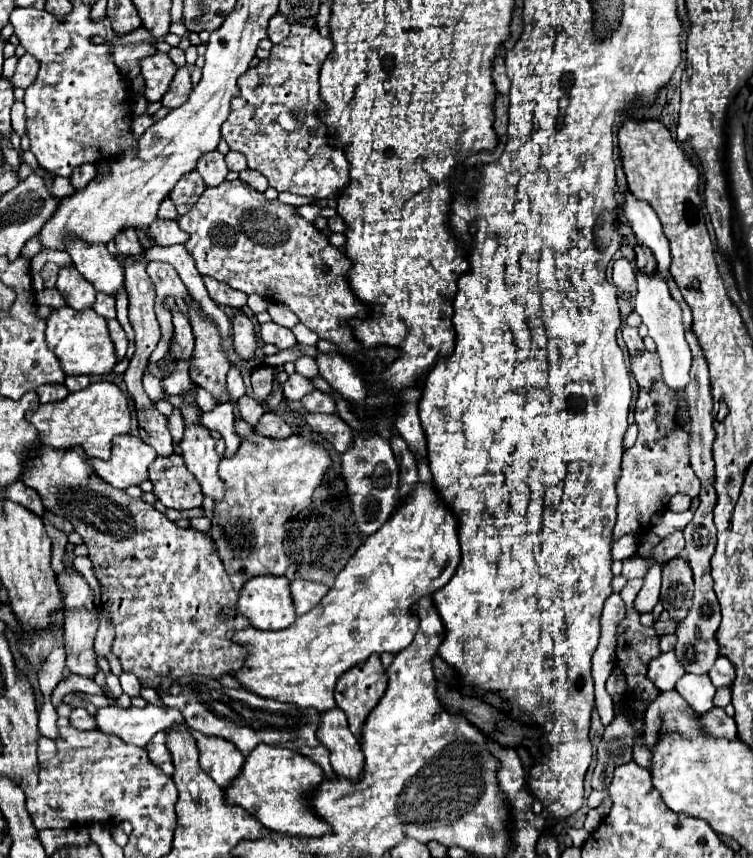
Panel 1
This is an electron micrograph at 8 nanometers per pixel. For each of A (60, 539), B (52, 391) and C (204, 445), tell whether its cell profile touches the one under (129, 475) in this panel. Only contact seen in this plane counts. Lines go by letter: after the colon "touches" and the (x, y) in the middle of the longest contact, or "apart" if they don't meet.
A: apart
B: apart
C: apart

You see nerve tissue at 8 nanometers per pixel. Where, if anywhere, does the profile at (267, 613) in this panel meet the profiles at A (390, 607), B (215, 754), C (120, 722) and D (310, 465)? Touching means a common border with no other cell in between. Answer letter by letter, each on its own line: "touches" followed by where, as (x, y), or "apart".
A: touches (273, 630)
B: apart
C: apart
D: touches (260, 575)

